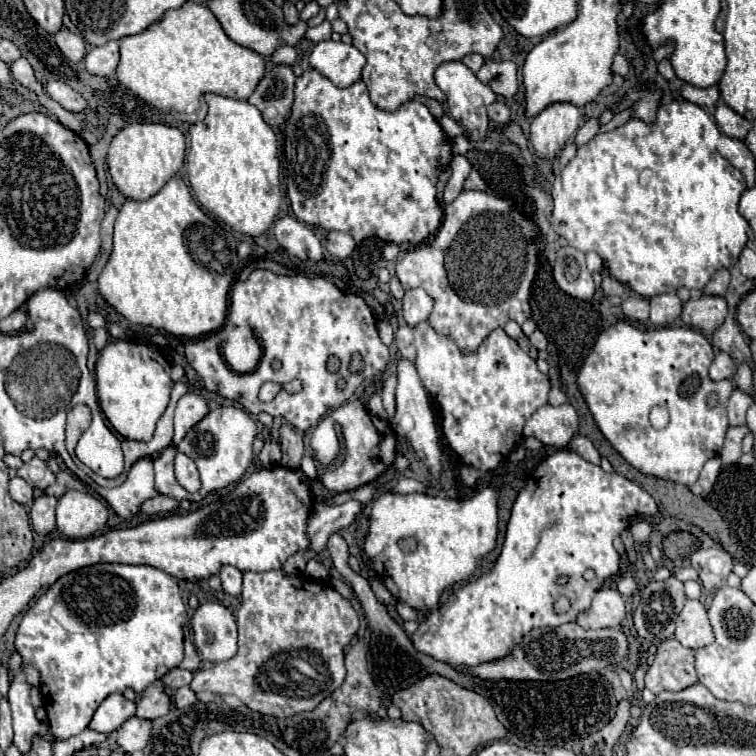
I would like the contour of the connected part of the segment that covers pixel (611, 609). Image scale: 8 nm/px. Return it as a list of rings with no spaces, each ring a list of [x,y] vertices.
[[[599,588],[591,606],[577,614],[581,628],[617,628],[625,618],[623,596],[613,588]]]

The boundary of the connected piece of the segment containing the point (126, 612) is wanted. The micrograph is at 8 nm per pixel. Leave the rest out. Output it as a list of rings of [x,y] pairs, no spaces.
[[[95,564],[61,576],[47,592],[25,612],[15,648],[23,660],[31,662],[41,674],[43,708],[55,740],[67,740],[83,732],[97,706],[113,692],[133,688],[137,694],[149,682],[163,678],[183,660],[183,626],[189,622],[187,606],[181,598],[177,580],[167,572],[151,566],[129,564]]]

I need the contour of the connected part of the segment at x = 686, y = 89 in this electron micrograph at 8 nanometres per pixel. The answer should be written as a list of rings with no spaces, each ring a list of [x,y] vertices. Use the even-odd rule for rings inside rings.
[[[685,84],[683,86],[683,98],[697,104],[697,106],[713,106],[719,102],[721,94],[719,94],[719,88],[717,86],[711,86],[711,88],[697,88],[697,86],[691,86],[691,84]]]

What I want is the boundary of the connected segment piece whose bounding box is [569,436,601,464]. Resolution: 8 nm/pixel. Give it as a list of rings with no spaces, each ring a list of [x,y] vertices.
[[[575,436],[573,442],[569,442],[569,450],[573,450],[575,454],[579,454],[583,460],[587,460],[591,464],[599,464],[599,460],[601,460],[599,452],[591,444],[591,440],[585,436]]]

